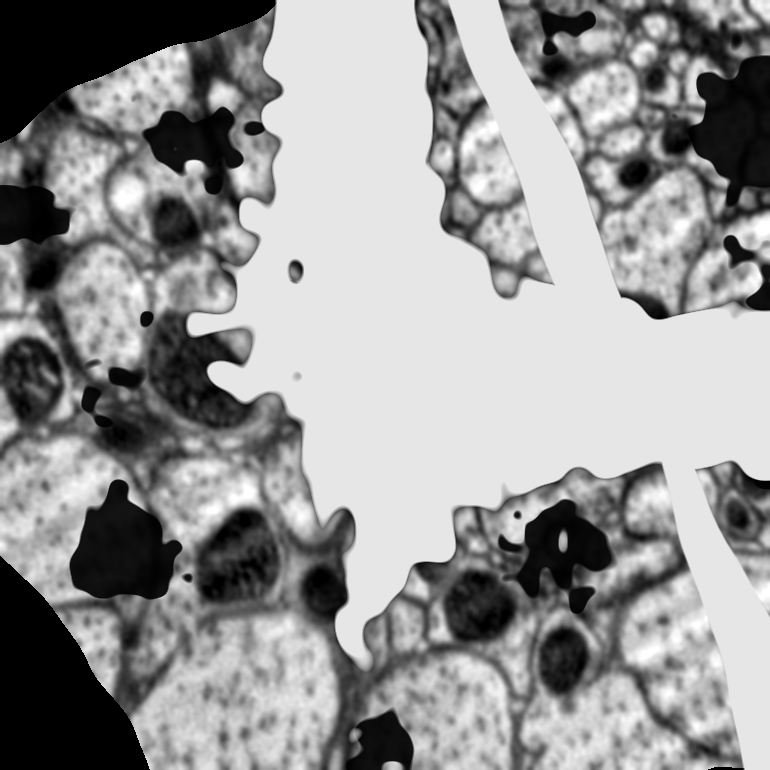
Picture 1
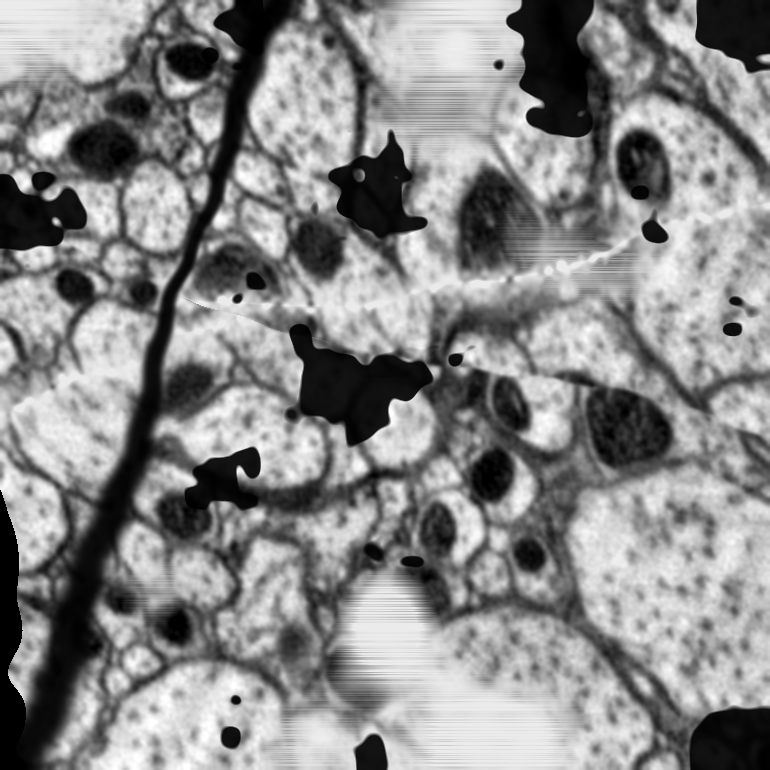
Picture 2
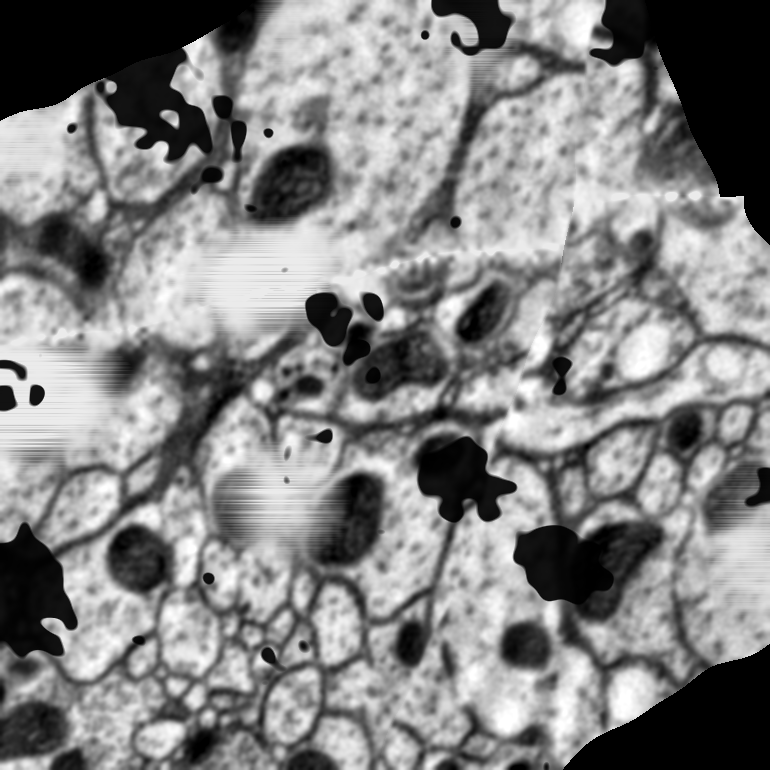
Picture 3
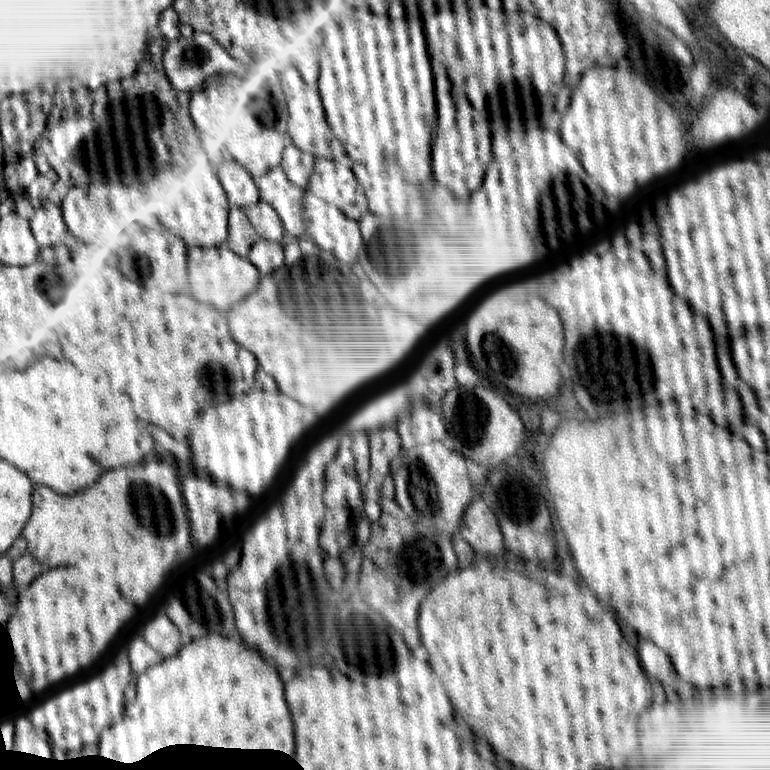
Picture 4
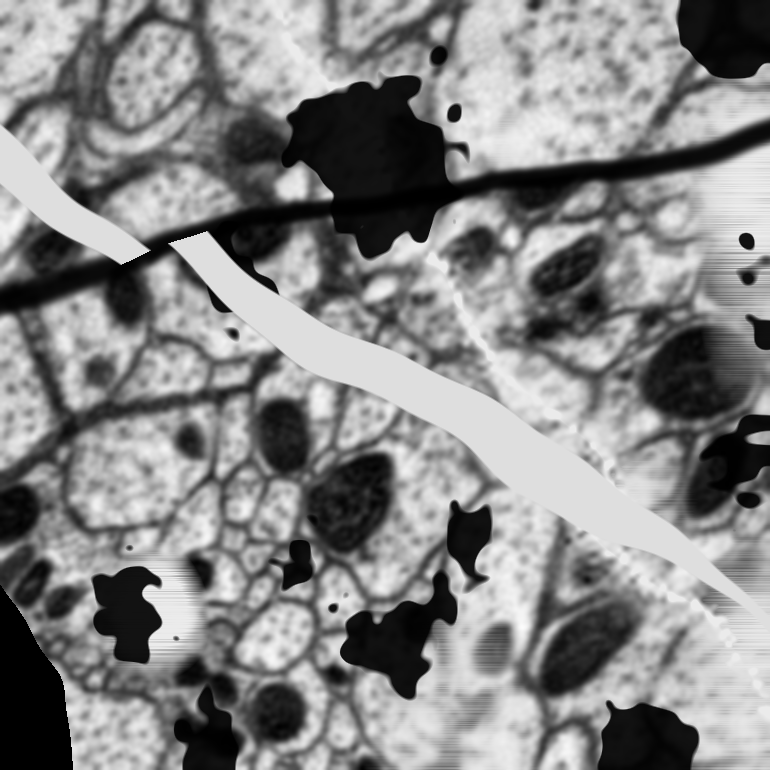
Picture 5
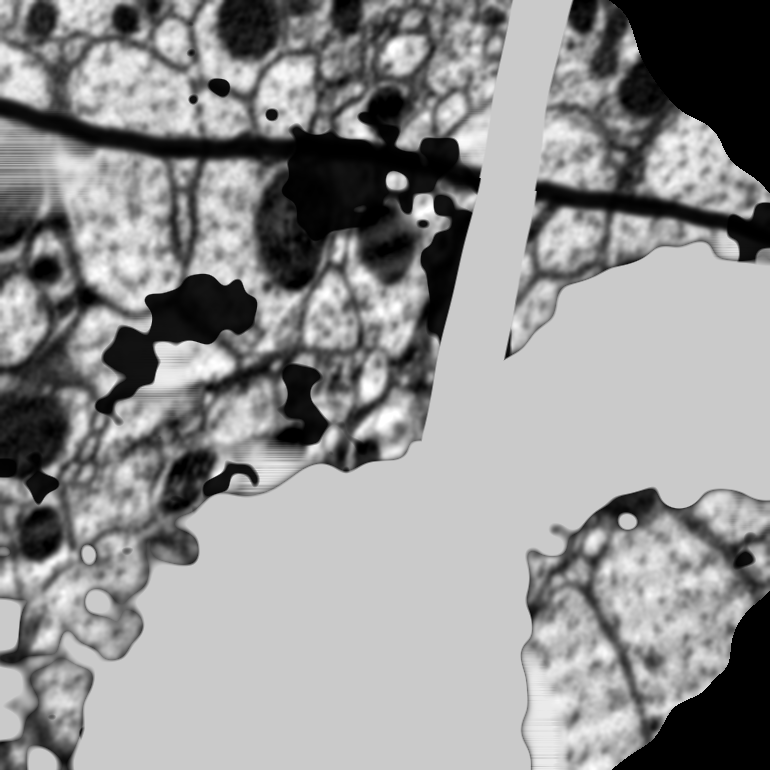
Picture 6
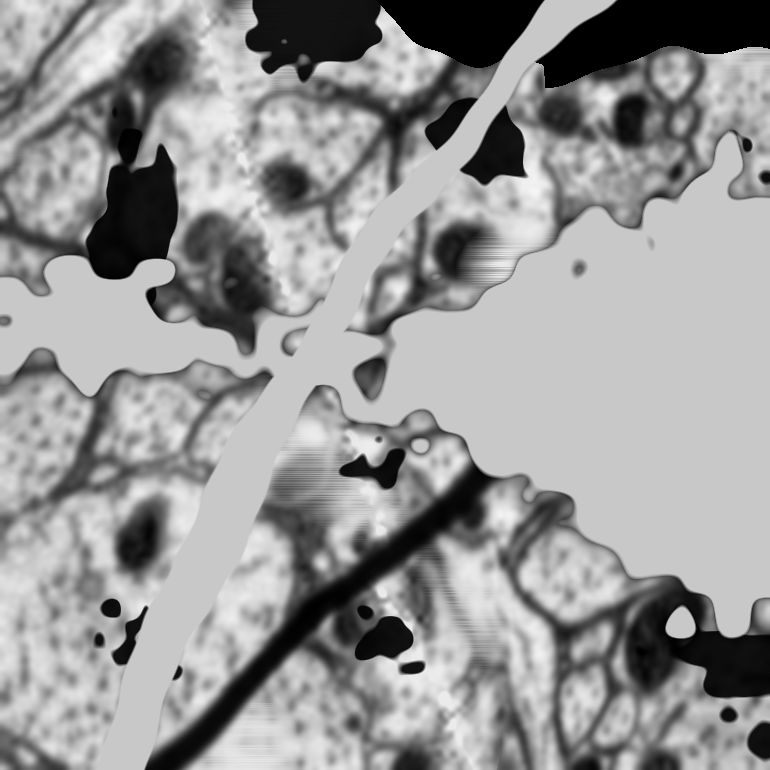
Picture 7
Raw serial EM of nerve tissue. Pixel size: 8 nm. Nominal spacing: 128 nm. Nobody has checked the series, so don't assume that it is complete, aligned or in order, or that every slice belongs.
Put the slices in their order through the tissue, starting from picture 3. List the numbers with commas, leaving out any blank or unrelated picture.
3, 7, 6, 5, 4, 2, 1

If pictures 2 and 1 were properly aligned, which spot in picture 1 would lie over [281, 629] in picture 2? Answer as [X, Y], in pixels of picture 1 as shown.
[610, 582]

